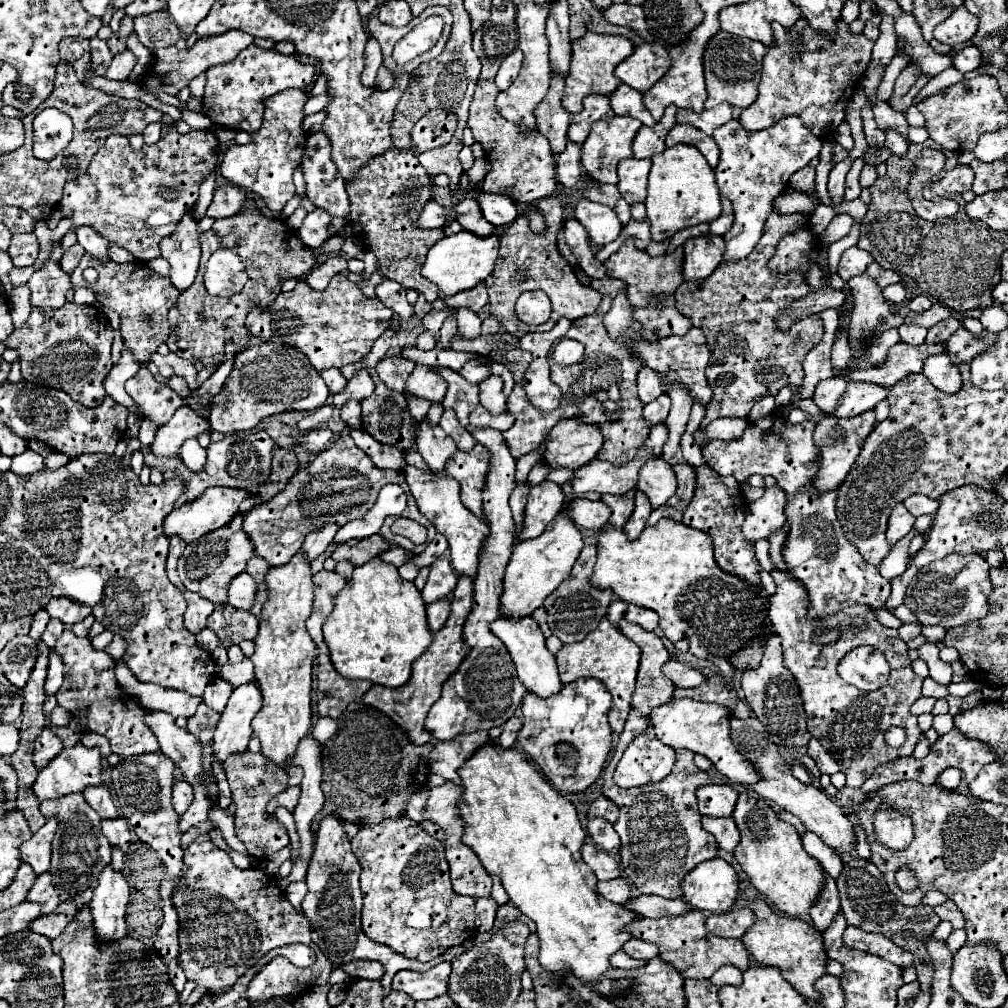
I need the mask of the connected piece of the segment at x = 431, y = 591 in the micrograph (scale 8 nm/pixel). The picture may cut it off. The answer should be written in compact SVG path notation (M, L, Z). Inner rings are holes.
M436 559L430 565L430 575L426 581L426 587L422 589L422 599L426 603L432 603L436 599L444 599L446 595L450 595L454 591L454 583L456 583L456 575L454 569L450 565L448 559Z

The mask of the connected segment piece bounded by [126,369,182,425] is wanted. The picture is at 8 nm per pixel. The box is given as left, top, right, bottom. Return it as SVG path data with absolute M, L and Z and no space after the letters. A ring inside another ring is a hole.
M148 369L126 381L126 393L138 403L146 419L156 425L168 423L174 411L182 405L182 397L168 385L156 381Z

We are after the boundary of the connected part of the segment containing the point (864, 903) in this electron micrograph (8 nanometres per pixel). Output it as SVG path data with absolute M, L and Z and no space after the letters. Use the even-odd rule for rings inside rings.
M864 859L846 861L838 879L836 879L836 885L840 891L842 913L848 921L848 925L860 927L870 933L882 933L884 937L888 937L902 949L916 949L914 959L917 960L916 973L918 973L920 991L928 991L932 985L934 967L925 943L922 943L922 933L932 933L936 929L936 925L940 923L934 909L930 905L922 905L922 903L916 907L906 907L898 901L888 901L890 895L888 895L888 887L884 883L882 871L874 863L864 861ZM874 885L882 885L882 887L874 887ZM876 889L880 889L880 893ZM902 931L914 931L914 937L906 939L906 937L902 937Z

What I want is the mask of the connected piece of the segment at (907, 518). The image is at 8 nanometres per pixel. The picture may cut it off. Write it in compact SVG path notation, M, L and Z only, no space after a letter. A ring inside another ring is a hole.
M898 503L888 519L888 531L886 531L886 539L890 545L896 545L914 525L914 517L906 511L906 507L902 503Z

